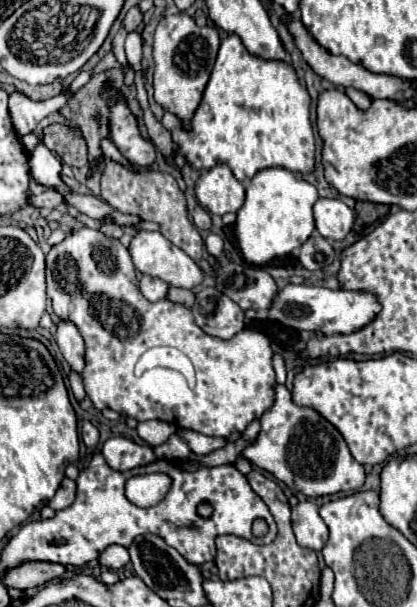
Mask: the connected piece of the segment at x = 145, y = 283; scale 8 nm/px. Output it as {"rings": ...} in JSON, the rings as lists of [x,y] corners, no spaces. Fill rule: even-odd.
{"rings":[[[142,275],[140,279],[140,291],[146,299],[150,301],[160,301],[166,297],[168,293],[168,283],[158,279],[158,277],[150,277],[150,275]]]}

